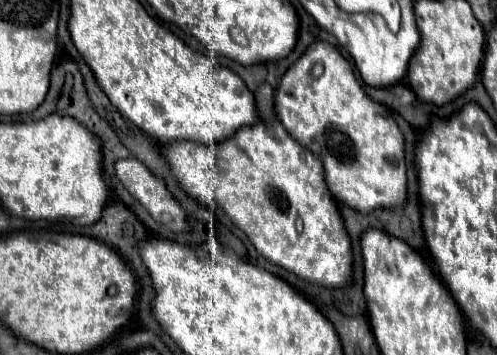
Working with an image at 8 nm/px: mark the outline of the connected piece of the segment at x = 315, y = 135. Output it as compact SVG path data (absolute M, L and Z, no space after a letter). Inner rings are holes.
M317 41L305 49L305 53L295 61L295 65L291 65L285 71L275 89L275 113L287 129L287 133L323 161L327 189L337 201L343 201L361 213L369 213L375 207L393 207L405 201L407 169L403 135L395 119L389 115L387 107L365 95L363 87L357 83L353 75L351 65L341 57L341 53L335 47L331 47L325 41ZM317 63L323 67L319 75L319 85L315 85L311 75Z

